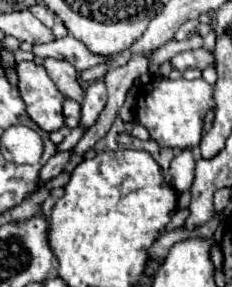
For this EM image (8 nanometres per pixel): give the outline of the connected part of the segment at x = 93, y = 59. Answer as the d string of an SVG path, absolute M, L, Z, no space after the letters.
M73 35L53 39L51 43L37 43L37 45L33 45L31 51L35 57L43 57L43 59L53 57L53 59L69 61L77 71L85 71L85 69L91 69L99 63L111 61L111 57L89 53L89 49L79 39L75 39Z

